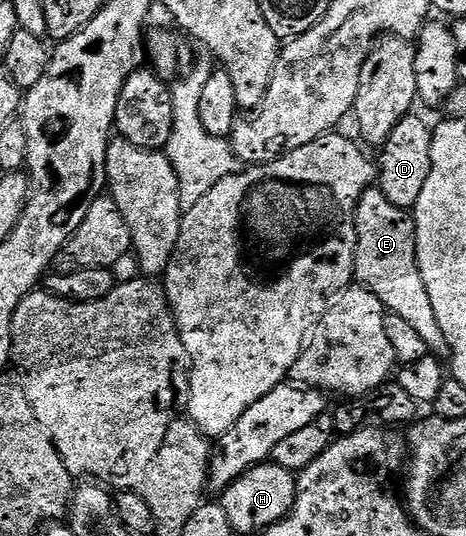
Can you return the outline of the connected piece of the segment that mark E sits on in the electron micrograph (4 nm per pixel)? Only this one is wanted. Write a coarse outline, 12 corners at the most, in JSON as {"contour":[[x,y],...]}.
{"contour":[[371,188],[358,202],[355,279],[449,355],[413,217]]}

